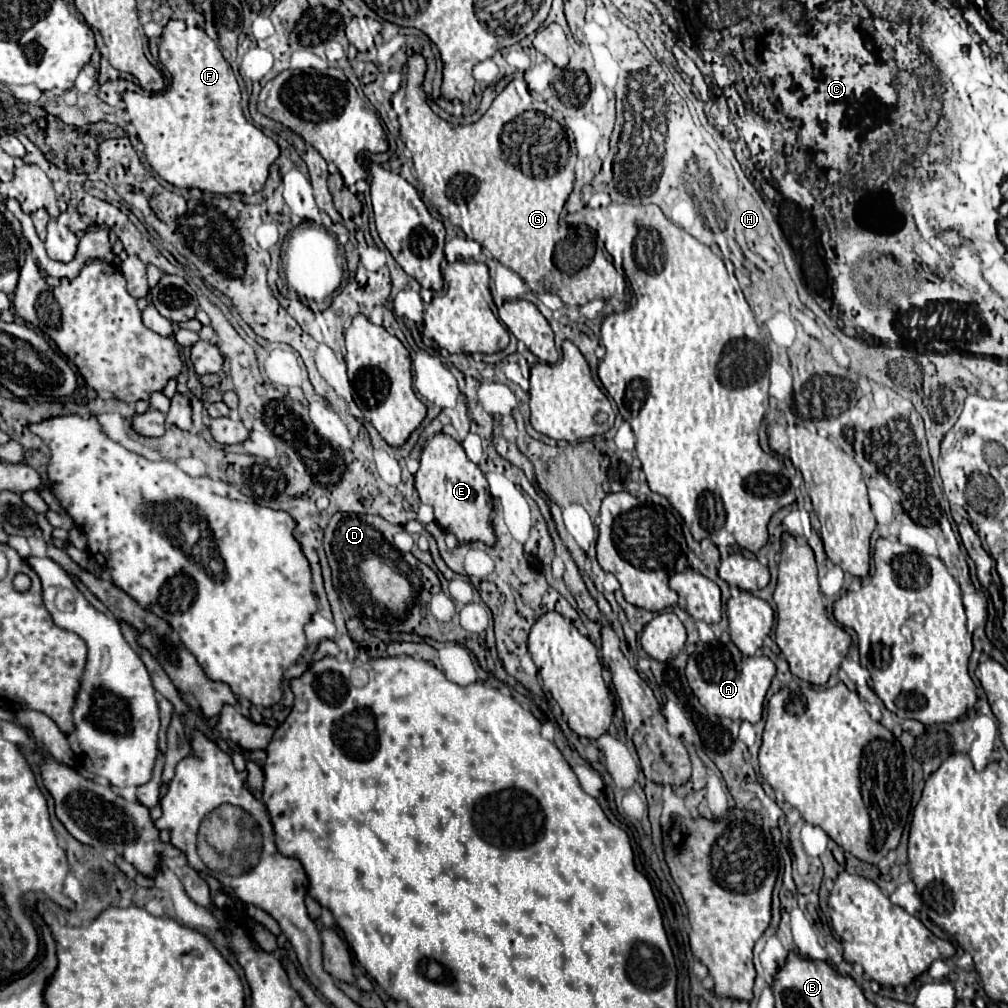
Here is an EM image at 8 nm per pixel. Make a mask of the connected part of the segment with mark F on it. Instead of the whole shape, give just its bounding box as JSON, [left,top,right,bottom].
[122,21,280,195]

